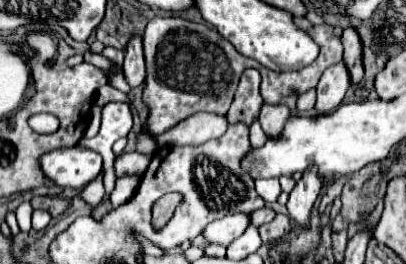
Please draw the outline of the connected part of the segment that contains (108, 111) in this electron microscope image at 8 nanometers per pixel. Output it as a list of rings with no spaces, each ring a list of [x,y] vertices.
[[[109,102],[103,108],[103,120],[101,120],[99,134],[81,144],[83,148],[99,152],[103,156],[103,162],[105,162],[105,190],[107,190],[107,194],[115,188],[115,180],[117,180],[115,170],[113,170],[115,154],[113,154],[111,148],[119,138],[125,138],[131,128],[133,128],[131,108],[127,104],[123,104],[123,102]]]

